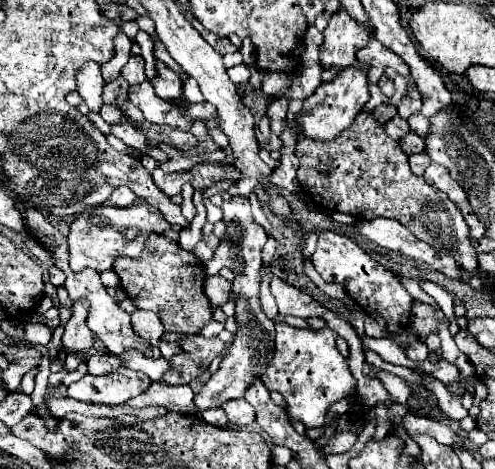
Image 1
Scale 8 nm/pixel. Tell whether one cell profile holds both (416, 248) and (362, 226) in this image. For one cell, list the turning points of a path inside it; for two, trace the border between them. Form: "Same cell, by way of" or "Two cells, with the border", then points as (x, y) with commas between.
Same cell, by way of (389, 240)

